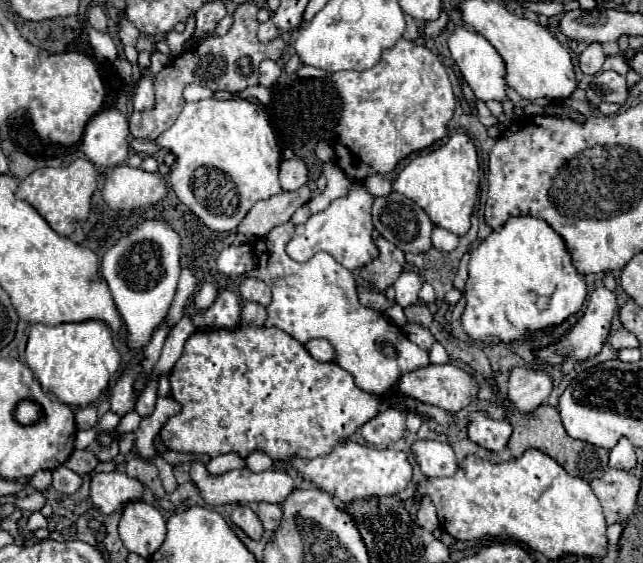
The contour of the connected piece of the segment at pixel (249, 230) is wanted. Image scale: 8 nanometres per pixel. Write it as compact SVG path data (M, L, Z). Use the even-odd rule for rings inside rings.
M301 186L299 190L283 192L267 200L259 200L249 210L245 220L241 220L241 224L237 226L237 232L247 238L247 244L253 244L255 240L263 238L271 228L289 222L293 212L299 206L307 204L309 198L311 198L309 186Z

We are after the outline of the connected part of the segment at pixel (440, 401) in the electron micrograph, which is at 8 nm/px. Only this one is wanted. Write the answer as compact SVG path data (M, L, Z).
M429 364L429 366L423 366L423 368L417 368L413 372L407 372L403 374L395 388L393 388L393 394L395 396L411 396L419 402L425 402L425 404L431 404L431 406L437 406L437 408L443 408L447 412L457 412L461 408L465 408L477 394L477 384L475 380L463 372L461 368L455 368L451 364L443 364L443 366L435 366L435 364Z

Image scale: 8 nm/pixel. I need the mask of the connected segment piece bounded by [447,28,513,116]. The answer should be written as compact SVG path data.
M469 28L451 30L449 36L447 36L447 46L449 46L451 58L455 60L457 68L463 74L463 80L471 86L475 96L479 100L483 100L483 102L499 100L503 104L503 108L505 108L505 114L511 116L513 114L513 104L505 96L505 90L507 90L507 84L505 84L505 62L501 60L497 50L481 34L477 34L475 30L469 30Z

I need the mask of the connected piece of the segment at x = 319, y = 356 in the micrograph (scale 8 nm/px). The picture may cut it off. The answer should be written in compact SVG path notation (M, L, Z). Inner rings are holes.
M309 340L305 344L305 348L319 362L331 362L333 360L333 346L327 340Z

